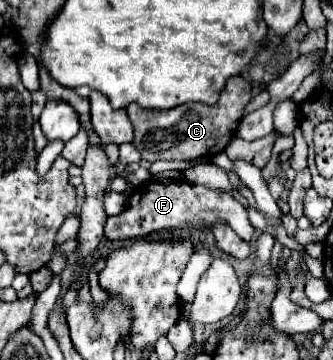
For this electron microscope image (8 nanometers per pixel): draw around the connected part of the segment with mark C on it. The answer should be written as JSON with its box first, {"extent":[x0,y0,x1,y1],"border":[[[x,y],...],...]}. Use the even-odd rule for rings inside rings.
{"extent":[127,75,251,161],"border":[[[241,75],[229,77],[227,85],[219,93],[219,101],[215,105],[205,103],[183,103],[173,109],[141,109],[137,105],[129,105],[127,113],[135,129],[133,145],[147,161],[189,161],[197,157],[211,157],[221,153],[227,143],[233,139],[237,131],[237,123],[243,117],[245,105],[251,101],[251,81],[245,81]]]}

